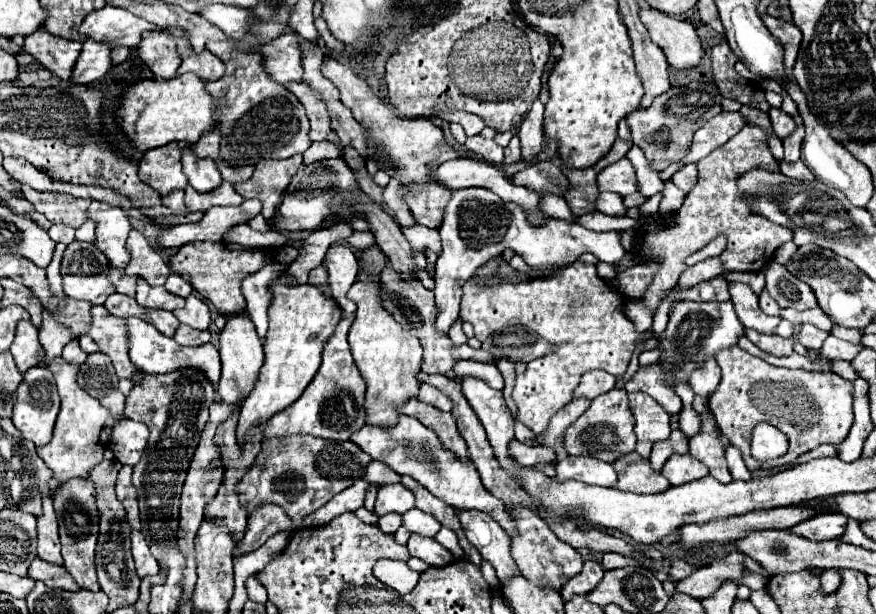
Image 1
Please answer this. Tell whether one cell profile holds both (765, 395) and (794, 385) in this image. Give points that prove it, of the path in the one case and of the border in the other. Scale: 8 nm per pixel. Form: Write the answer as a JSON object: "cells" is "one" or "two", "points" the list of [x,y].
{"cells":"one","points":[[778,385]]}

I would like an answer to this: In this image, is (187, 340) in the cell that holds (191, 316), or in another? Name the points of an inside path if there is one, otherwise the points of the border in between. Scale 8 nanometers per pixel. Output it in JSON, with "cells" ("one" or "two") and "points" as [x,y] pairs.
{"cells":"two","points":[[180,325],[185,324],[190,328],[195,328],[196,330],[201,331],[210,330]]}

